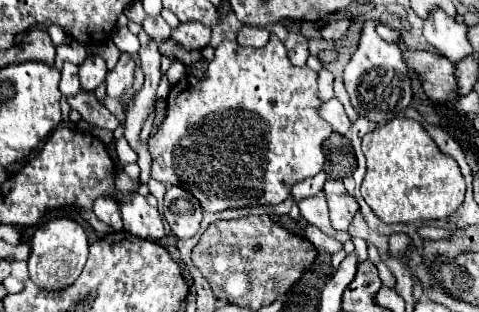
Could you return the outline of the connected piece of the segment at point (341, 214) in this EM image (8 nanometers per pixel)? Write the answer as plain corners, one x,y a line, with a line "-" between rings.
330,195
328,207
330,207
330,225
336,231
346,231
354,213
358,211
358,203
352,195

